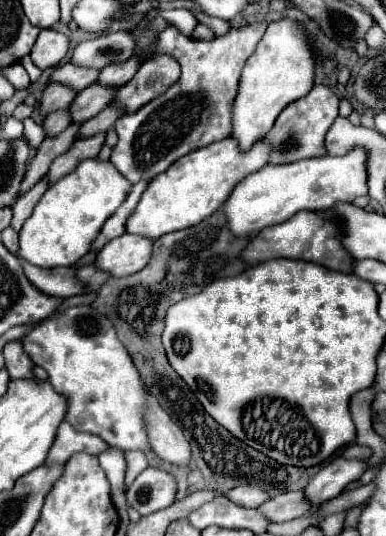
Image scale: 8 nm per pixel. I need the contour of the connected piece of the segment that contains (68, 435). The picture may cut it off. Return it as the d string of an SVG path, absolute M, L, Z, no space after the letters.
M62 422L58 428L54 446L50 448L50 454L46 458L46 464L66 462L76 452L86 452L86 454L98 456L110 448L112 446L108 446L100 436L90 434L90 432L80 432L70 422Z

